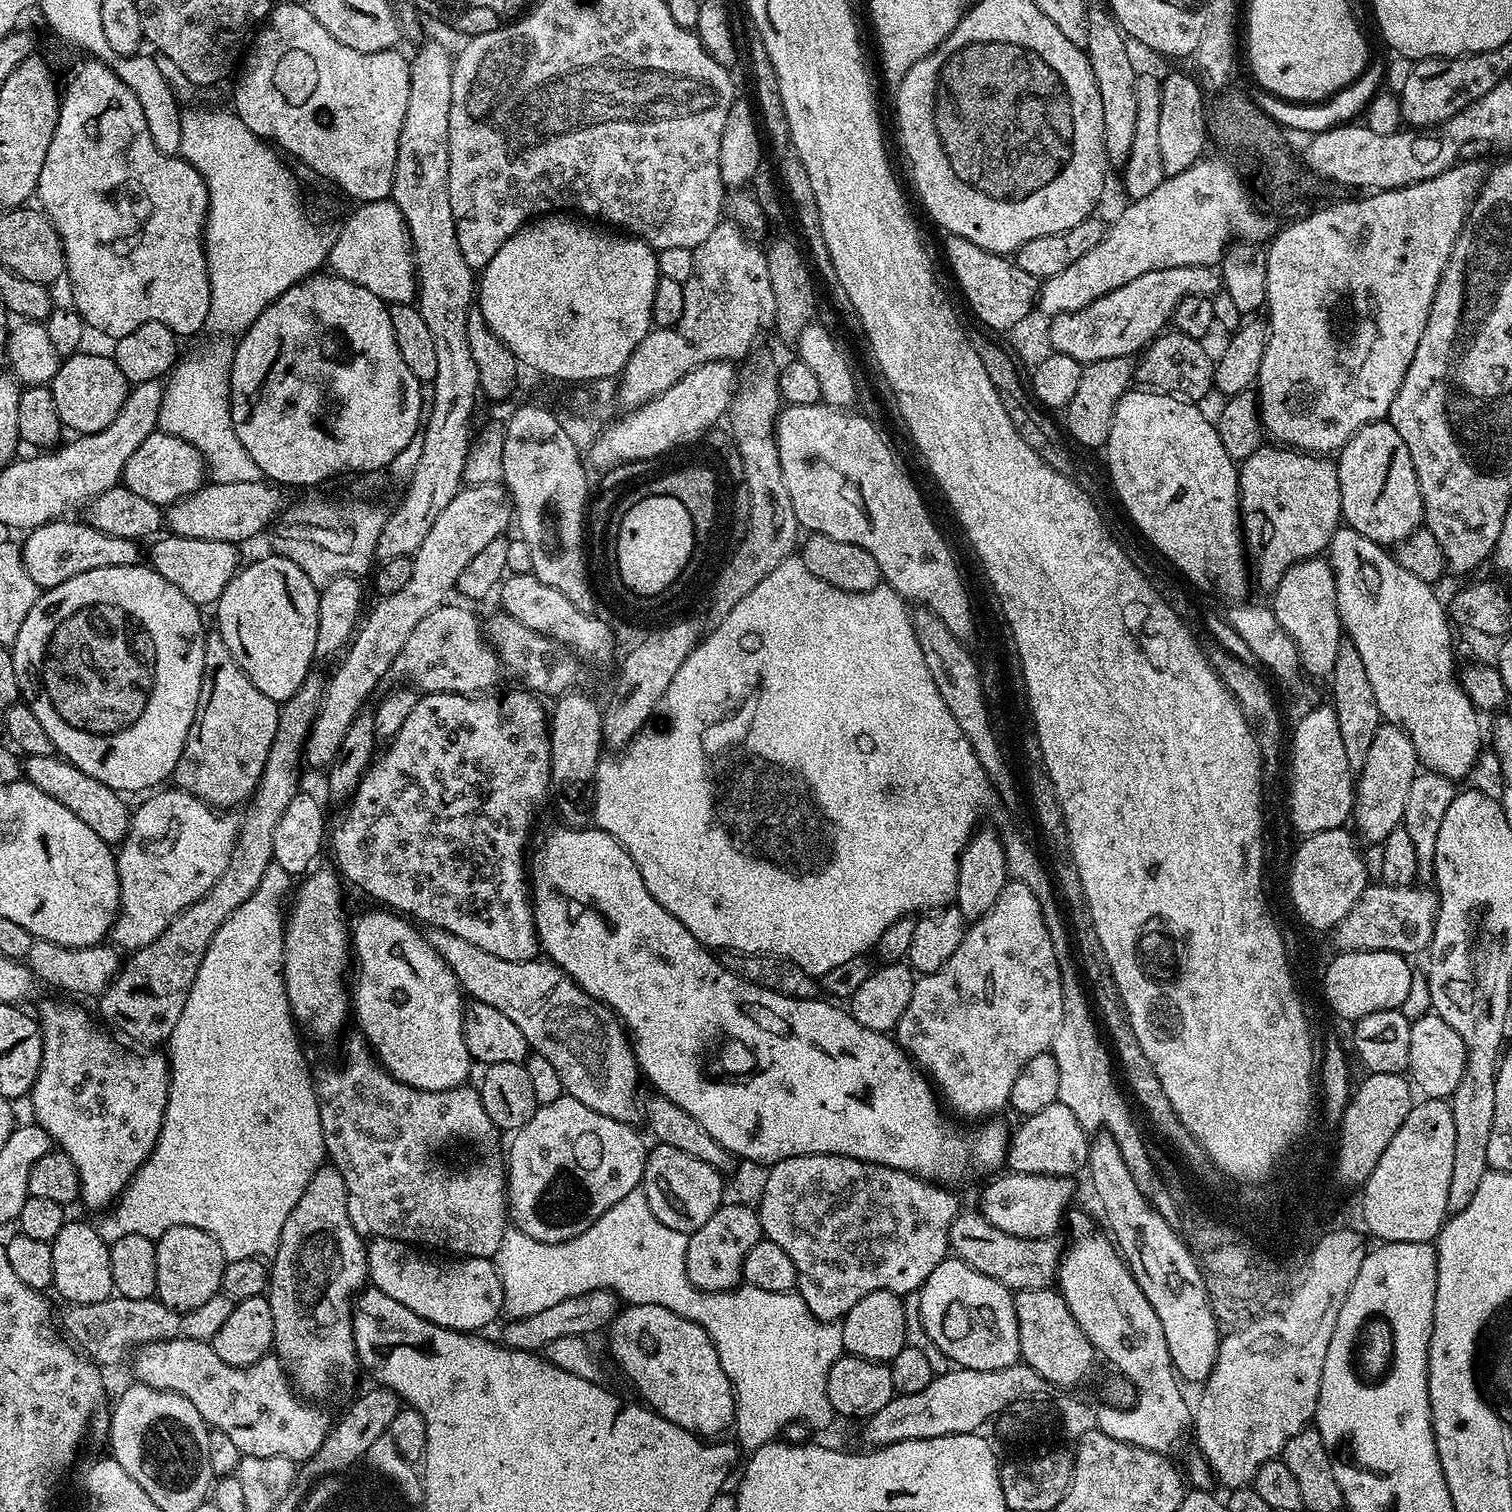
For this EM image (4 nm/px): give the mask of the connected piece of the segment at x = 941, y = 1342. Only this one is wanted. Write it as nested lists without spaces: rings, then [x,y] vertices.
[[[946,1258],[941,1264],[934,1266],[934,1270],[930,1273],[930,1278],[926,1278],[926,1282],[920,1287],[918,1299],[920,1299],[920,1324],[924,1327],[925,1332],[923,1335],[927,1339],[932,1340],[934,1346],[938,1346],[938,1350],[942,1350],[942,1354],[946,1354],[948,1361],[955,1365],[955,1367],[969,1368],[970,1370],[1002,1370],[1006,1366],[1010,1366],[1020,1360],[1016,1297],[1013,1289],[1007,1288],[1002,1282],[998,1282],[994,1278],[986,1278],[986,1274],[974,1270],[964,1260],[959,1258]]]

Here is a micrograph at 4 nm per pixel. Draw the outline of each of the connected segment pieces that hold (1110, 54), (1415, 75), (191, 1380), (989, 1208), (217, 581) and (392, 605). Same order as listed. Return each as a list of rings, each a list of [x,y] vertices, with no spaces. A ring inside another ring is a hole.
[[[1089,7],[1086,51],[1090,66],[1094,70],[1094,82],[1098,82],[1098,94],[1102,98],[1102,134],[1108,162],[1116,170],[1123,169],[1130,145],[1134,142],[1134,125],[1138,119],[1138,102],[1134,99],[1134,82],[1138,68],[1132,65],[1127,43],[1129,44],[1129,41],[1125,33],[1107,7]]]
[[[1481,52],[1475,56],[1454,56],[1441,58],[1431,56],[1429,60],[1415,61],[1410,70],[1410,79],[1400,91],[1400,119],[1416,130],[1427,130],[1443,124],[1456,112],[1481,100],[1494,86],[1496,79],[1495,52]]]
[[[165,1340],[163,1344],[144,1344],[137,1348],[132,1360],[132,1372],[137,1381],[151,1388],[166,1390],[174,1394],[182,1394],[182,1398],[190,1398],[194,1402],[194,1410],[202,1414],[205,1424],[209,1429],[227,1434],[230,1442],[238,1446],[241,1456],[254,1458],[290,1458],[297,1462],[309,1460],[318,1454],[318,1446],[332,1427],[333,1417],[328,1417],[323,1412],[321,1405],[301,1398],[293,1388],[284,1365],[279,1356],[269,1354],[258,1362],[245,1368],[230,1366],[230,1362],[222,1362],[218,1354],[214,1354],[211,1343],[207,1340]]]
[[[1009,1171],[1005,1174],[997,1175],[984,1188],[984,1193],[980,1196],[978,1211],[980,1215],[990,1222],[990,1226],[996,1226],[1006,1234],[1014,1234],[1018,1238],[1030,1238],[1031,1240],[1042,1240],[1052,1238],[1057,1235],[1056,1227],[1061,1227],[1066,1213],[1069,1211],[1068,1203],[1072,1200],[1071,1179],[1062,1176],[1035,1176],[1034,1174],[1022,1174],[1021,1172]]]
[[[164,534],[156,539],[151,541],[153,544],[150,567],[162,574],[166,582],[178,586],[178,590],[182,590],[182,594],[186,594],[186,598],[190,598],[190,602],[197,606],[215,605],[222,590],[236,577],[242,564],[241,549],[230,542],[210,542],[202,538],[186,538],[171,534]]]
[[[503,483],[468,484],[461,487],[460,492],[450,502],[450,506],[446,506],[446,510],[442,510],[438,514],[438,518],[434,518],[434,526],[430,526],[430,534],[426,534],[423,542],[416,546],[416,551],[411,557],[410,582],[406,582],[406,586],[402,586],[402,590],[398,590],[398,594],[383,597],[379,602],[376,602],[380,604],[374,605],[373,608],[371,605],[367,609],[366,615],[357,627],[354,639],[343,653],[342,659],[344,661],[337,666],[336,673],[332,677],[330,675],[327,677],[316,721],[312,724],[307,743],[304,744],[303,763],[307,767],[309,764],[312,768],[331,769],[337,756],[340,755],[340,747],[346,738],[346,732],[350,730],[350,722],[354,722],[356,715],[367,705],[364,703],[371,698],[372,691],[380,684],[380,679],[391,673],[394,658],[398,658],[398,654],[402,654],[402,650],[406,646],[406,638],[410,638],[410,634],[414,634],[414,626],[418,626],[418,622],[422,622],[422,618],[426,618],[426,614],[430,614],[430,610],[439,608],[449,599],[448,591],[451,593],[455,589],[462,570],[466,570],[466,566],[470,566],[470,562],[474,562],[476,555],[489,542],[494,542],[494,538],[505,535],[509,531],[508,524],[510,528],[513,520],[514,509],[508,489],[504,487]]]

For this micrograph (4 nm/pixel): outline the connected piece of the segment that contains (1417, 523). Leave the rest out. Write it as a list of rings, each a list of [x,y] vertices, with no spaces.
[[[1376,420],[1362,426],[1340,449],[1335,466],[1340,483],[1340,515],[1347,527],[1358,530],[1358,534],[1370,538],[1375,544],[1395,546],[1414,535],[1416,529],[1423,525],[1424,503],[1422,490],[1418,486],[1418,474],[1414,470],[1414,458],[1410,458],[1406,442],[1402,442],[1398,430],[1394,430],[1392,424]]]

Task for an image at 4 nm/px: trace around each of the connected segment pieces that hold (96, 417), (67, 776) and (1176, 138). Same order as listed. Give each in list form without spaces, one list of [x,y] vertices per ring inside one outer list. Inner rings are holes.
[[[81,350],[74,356],[61,359],[60,369],[54,374],[50,387],[61,425],[67,431],[69,428],[72,434],[83,434],[106,430],[106,426],[118,418],[130,385],[111,355],[99,356],[96,352]]]
[[[59,755],[30,756],[22,764],[23,779],[29,780],[42,794],[50,794],[57,802],[62,802],[66,810],[70,810],[76,817],[82,818],[98,838],[102,838],[107,844],[119,846],[128,836],[128,827],[132,821],[132,812],[121,793],[115,792],[110,786],[102,786],[98,778],[90,778],[90,774],[82,774],[78,766],[74,766],[69,760]]]
[[[1172,72],[1163,77],[1162,115],[1158,122],[1158,150],[1162,154],[1162,170],[1165,176],[1182,174],[1205,155],[1204,143],[1209,143],[1208,122],[1206,119],[1205,93],[1195,75],[1187,76],[1184,72]]]

